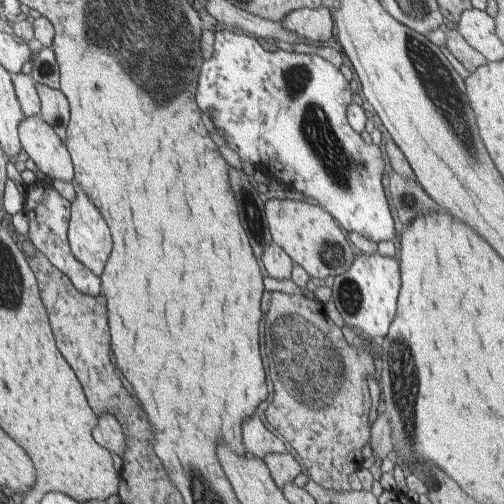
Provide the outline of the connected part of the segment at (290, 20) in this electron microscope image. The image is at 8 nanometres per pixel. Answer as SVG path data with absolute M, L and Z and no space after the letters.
M327 8L298 9L289 12L281 25L290 32L296 33L306 43L328 42L334 28L331 10Z

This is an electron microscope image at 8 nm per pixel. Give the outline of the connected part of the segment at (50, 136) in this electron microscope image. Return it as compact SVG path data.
M40 114L24 117L19 124L21 148L26 150L41 176L48 180L75 180L75 168L64 141Z

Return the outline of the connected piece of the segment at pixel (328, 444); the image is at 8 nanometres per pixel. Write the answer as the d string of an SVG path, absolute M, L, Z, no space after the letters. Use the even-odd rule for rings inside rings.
M280 291L272 294L278 306L274 306L276 312L270 310L264 320L264 364L268 364L268 380L272 380L272 398L264 416L268 426L274 432L284 434L284 438L290 442L290 448L294 448L300 458L301 469L310 480L325 489L348 492L351 490L350 474L354 472L354 466L356 470L362 466L362 446L371 438L372 425L368 422L368 413L372 401L368 391L368 376L373 374L377 377L377 359L364 348L349 346L340 334L340 328L334 326L323 312L323 304L310 294L290 295ZM292 338L296 338L294 344L298 338L302 338L302 350L294 348L292 352ZM330 344L344 346L340 348L340 360L336 360L336 354L332 354L334 360L330 360Z

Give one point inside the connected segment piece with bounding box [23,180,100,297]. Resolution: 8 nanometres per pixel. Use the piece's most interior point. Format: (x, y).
(49, 213)

